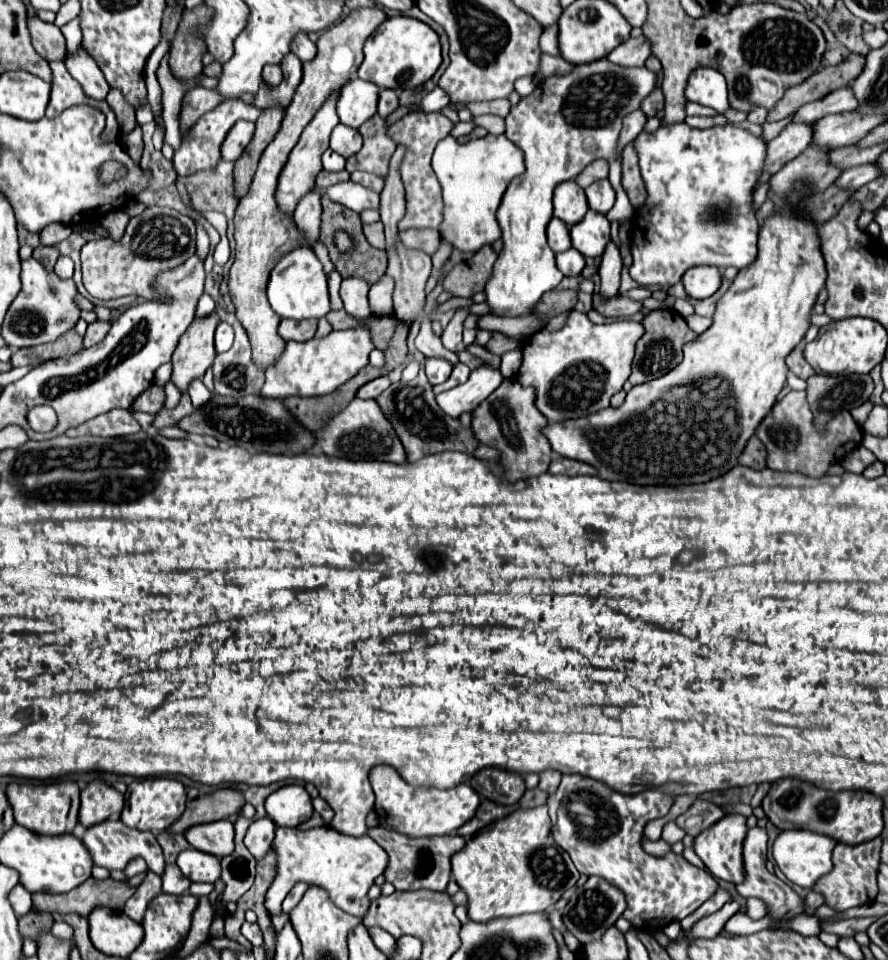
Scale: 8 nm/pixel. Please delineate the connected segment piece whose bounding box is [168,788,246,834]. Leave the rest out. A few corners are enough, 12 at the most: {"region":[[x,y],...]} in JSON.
{"region":[[220,788],[188,802],[170,832],[224,820],[246,804],[240,790]]}

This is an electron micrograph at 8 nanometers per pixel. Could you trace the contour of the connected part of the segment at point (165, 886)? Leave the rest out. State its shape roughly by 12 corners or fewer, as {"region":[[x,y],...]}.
{"region":[[166,864],[162,892],[184,894],[190,882],[176,864]]}

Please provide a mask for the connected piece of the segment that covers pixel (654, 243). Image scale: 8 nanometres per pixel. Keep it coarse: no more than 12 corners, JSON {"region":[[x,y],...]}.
{"region":[[732,124],[640,132],[632,280],[746,268],[766,142]]}

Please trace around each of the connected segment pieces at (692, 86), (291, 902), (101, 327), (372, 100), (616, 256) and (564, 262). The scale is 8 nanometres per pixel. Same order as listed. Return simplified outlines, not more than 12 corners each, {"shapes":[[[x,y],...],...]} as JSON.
{"shapes":[[[696,68],[688,78],[686,100],[718,114],[730,108],[724,76]],[[294,884],[282,902],[288,914],[304,896],[308,884]],[[98,320],[88,324],[84,348],[102,342],[110,322]],[[346,82],[336,100],[340,122],[358,128],[376,114],[378,86]],[[614,242],[600,262],[600,296],[614,298],[620,288],[622,258]],[[570,248],[556,254],[556,264],[564,276],[580,276],[586,258]]]}

